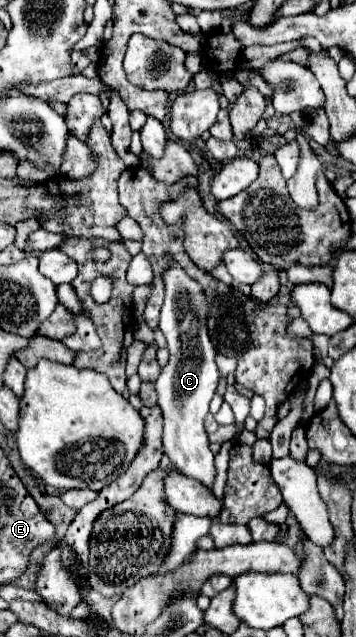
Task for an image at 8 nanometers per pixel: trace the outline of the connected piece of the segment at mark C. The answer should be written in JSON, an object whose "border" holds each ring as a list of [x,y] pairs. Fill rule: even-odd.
{"border":[[[168,258],[168,268],[162,272],[162,282],[166,288],[166,296],[164,296],[164,304],[160,310],[160,330],[166,336],[168,342],[168,352],[170,352],[170,362],[162,368],[162,374],[156,380],[156,392],[158,392],[158,406],[162,408],[164,414],[164,452],[170,456],[170,462],[188,478],[196,478],[202,480],[202,484],[206,484],[208,488],[212,488],[214,482],[214,454],[208,448],[208,436],[204,430],[204,418],[208,414],[208,404],[216,392],[218,386],[218,366],[214,362],[216,356],[216,348],[210,340],[208,334],[208,302],[206,302],[206,294],[204,288],[192,280],[184,268]]]}

